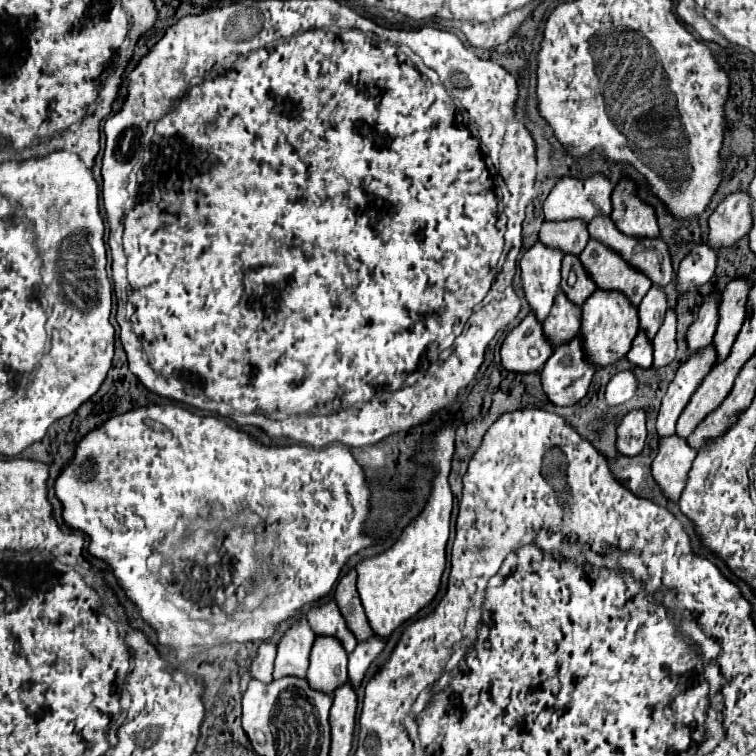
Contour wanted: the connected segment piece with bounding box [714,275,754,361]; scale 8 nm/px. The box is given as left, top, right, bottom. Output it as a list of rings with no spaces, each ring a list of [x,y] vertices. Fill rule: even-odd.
[[[742,275],[742,277],[732,279],[722,293],[720,323],[718,323],[718,329],[714,335],[718,361],[722,361],[730,353],[730,347],[746,319],[746,301],[748,301],[748,293],[750,293],[752,285],[754,283],[746,275]]]

